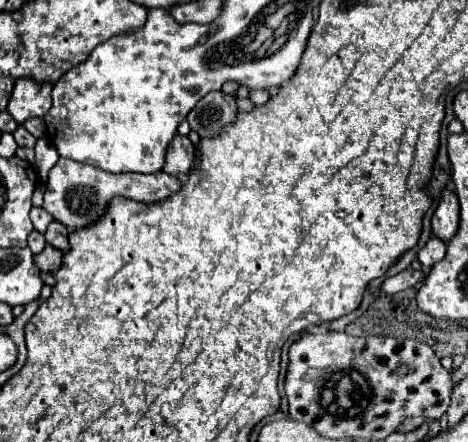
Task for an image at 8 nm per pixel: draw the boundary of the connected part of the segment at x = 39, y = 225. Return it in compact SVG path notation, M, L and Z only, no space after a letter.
M33 208L33 210L31 210L31 222L33 222L33 226L43 234L45 228L53 222L53 218L51 218L43 208Z

